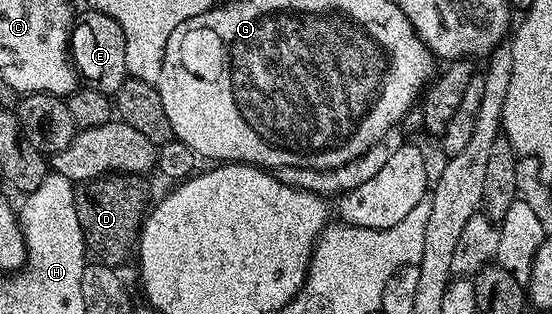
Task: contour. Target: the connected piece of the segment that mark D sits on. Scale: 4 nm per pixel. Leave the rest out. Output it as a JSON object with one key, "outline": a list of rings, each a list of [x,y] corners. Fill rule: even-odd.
{"outline":[[[110,173],[85,181],[75,189],[74,201],[76,202],[77,218],[80,219],[80,226],[84,234],[84,242],[93,255],[94,252],[98,255],[95,256],[97,263],[117,269],[118,264],[124,263],[129,256],[131,259],[142,221],[145,219],[151,203],[150,186],[146,179],[148,178],[141,173]]]}

